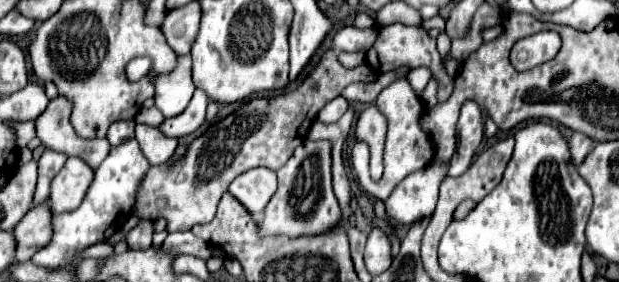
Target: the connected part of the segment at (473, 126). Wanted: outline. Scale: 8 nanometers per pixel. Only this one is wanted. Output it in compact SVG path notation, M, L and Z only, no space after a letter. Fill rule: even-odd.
M465 101L461 107L461 117L457 123L457 151L451 157L449 175L457 177L467 171L471 159L483 139L483 111L475 101Z

